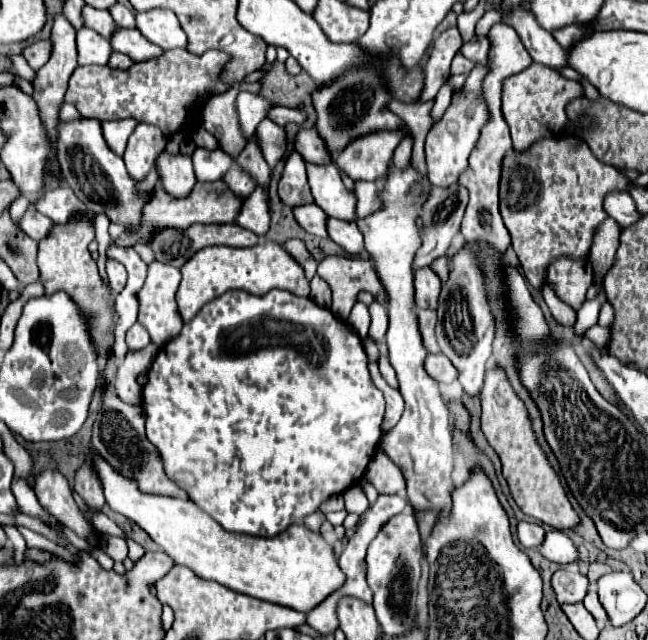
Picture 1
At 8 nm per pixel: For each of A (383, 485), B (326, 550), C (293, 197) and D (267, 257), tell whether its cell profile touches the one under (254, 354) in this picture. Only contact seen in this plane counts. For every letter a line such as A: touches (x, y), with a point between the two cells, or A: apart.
A: touches (369, 462)
B: touches (238, 532)
C: apart
D: touches (246, 293)

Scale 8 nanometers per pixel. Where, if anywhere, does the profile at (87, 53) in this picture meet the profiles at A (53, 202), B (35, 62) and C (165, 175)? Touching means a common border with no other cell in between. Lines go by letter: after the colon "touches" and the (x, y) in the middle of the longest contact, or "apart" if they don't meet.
A: apart
B: apart
C: apart

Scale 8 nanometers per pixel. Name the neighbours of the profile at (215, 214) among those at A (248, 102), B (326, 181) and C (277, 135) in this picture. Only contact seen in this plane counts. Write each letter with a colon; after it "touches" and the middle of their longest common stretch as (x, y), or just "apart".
A: apart
B: apart
C: apart

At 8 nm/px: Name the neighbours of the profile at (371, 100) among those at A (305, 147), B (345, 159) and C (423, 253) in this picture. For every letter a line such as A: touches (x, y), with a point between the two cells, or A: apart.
A: touches (322, 141)
B: touches (369, 133)
C: apart

